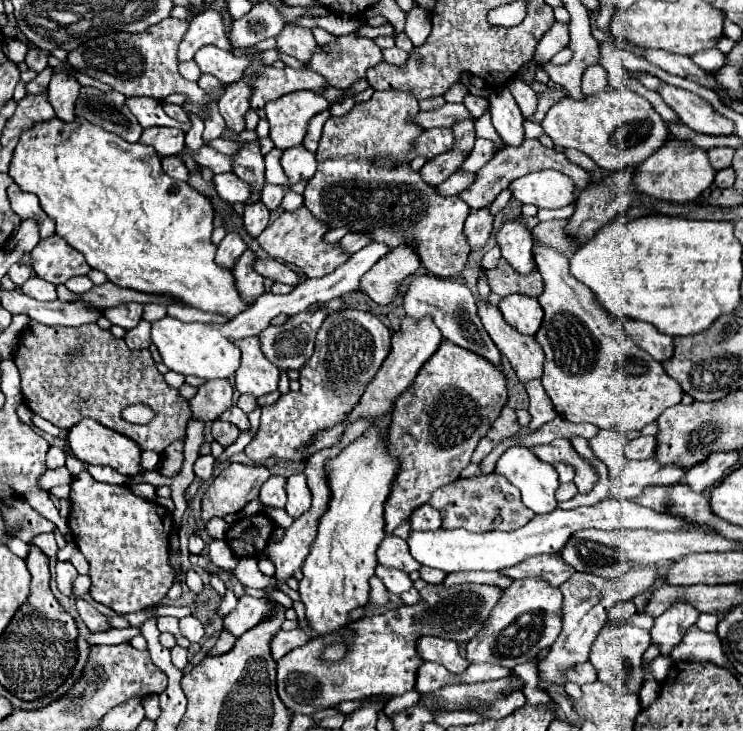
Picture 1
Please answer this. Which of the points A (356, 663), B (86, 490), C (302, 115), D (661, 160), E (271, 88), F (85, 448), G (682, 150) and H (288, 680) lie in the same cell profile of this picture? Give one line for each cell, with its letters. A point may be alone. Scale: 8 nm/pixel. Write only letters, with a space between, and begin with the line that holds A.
A H
B
C
D G
E
F

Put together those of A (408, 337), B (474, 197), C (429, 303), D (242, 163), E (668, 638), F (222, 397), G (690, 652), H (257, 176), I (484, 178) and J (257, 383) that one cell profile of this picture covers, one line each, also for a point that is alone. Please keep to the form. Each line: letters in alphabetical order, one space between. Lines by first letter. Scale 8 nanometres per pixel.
A
B I
C
D H
E
F
G
J

